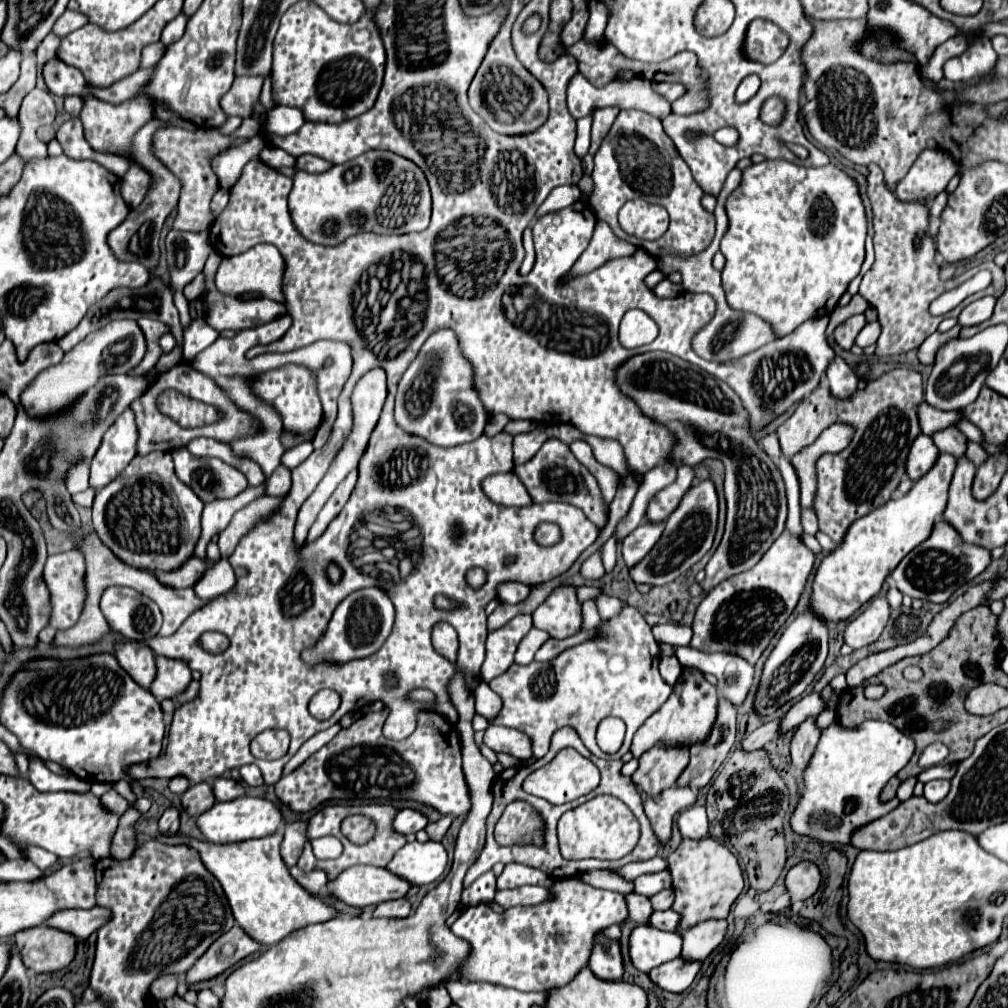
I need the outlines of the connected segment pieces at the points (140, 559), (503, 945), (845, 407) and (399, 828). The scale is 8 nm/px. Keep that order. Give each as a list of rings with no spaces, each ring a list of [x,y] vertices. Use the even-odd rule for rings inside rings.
[[[169,452],[135,456],[131,464],[93,502],[93,528],[101,542],[125,564],[171,572],[193,556],[201,536],[203,502],[189,486],[181,484]]]
[[[577,878],[557,880],[551,888],[551,902],[509,908],[505,914],[493,912],[487,904],[463,908],[451,932],[469,940],[471,952],[457,970],[457,976],[467,982],[501,984],[521,992],[545,992],[567,984],[587,966],[597,928],[627,920],[625,896],[619,892],[597,890]]]
[[[895,368],[881,378],[871,378],[863,390],[855,390],[847,400],[837,400],[827,386],[815,388],[805,396],[795,414],[779,426],[779,442],[785,458],[811,446],[817,436],[835,422],[849,422],[857,428],[853,442],[839,454],[817,458],[817,496],[813,508],[823,530],[835,544],[841,544],[849,524],[867,516],[891,498],[891,492],[905,476],[905,456],[909,444],[919,436],[917,404],[923,400],[921,374],[909,368]]]
[[[409,808],[397,812],[395,818],[393,818],[393,824],[391,824],[393,832],[403,834],[403,836],[415,834],[415,832],[423,830],[425,826],[427,826],[427,818],[423,814],[419,814],[419,812],[415,812],[415,810],[409,810]]]

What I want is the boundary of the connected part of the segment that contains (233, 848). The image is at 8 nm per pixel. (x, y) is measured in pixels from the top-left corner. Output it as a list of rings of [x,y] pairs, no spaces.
[[[277,830],[271,836],[257,838],[257,840],[245,840],[237,844],[209,844],[209,842],[199,842],[193,838],[185,836],[163,836],[159,842],[165,844],[189,844],[191,848],[199,848],[199,856],[203,864],[217,876],[221,882],[229,906],[233,910],[233,916],[237,924],[253,936],[259,944],[273,946],[281,942],[285,936],[291,932],[305,928],[307,924],[317,924],[317,922],[327,922],[335,918],[337,910],[323,902],[321,898],[313,896],[309,890],[301,888],[297,880],[289,874],[287,866],[283,864],[279,856],[279,844],[283,840],[283,832]]]

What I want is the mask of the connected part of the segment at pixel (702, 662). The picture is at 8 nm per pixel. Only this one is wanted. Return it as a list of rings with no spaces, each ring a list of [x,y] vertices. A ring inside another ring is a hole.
[[[691,646],[673,648],[683,666],[693,666],[701,672],[717,676],[719,696],[733,700],[735,706],[739,706],[745,700],[753,684],[753,666],[747,660],[729,652],[699,652]]]

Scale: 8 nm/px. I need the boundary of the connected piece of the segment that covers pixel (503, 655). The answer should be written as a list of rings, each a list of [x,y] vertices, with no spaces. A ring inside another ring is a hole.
[[[517,614],[503,628],[487,636],[485,662],[481,666],[483,682],[491,682],[495,676],[501,676],[513,664],[513,654],[517,650],[517,644],[531,628],[533,628],[531,614]]]

